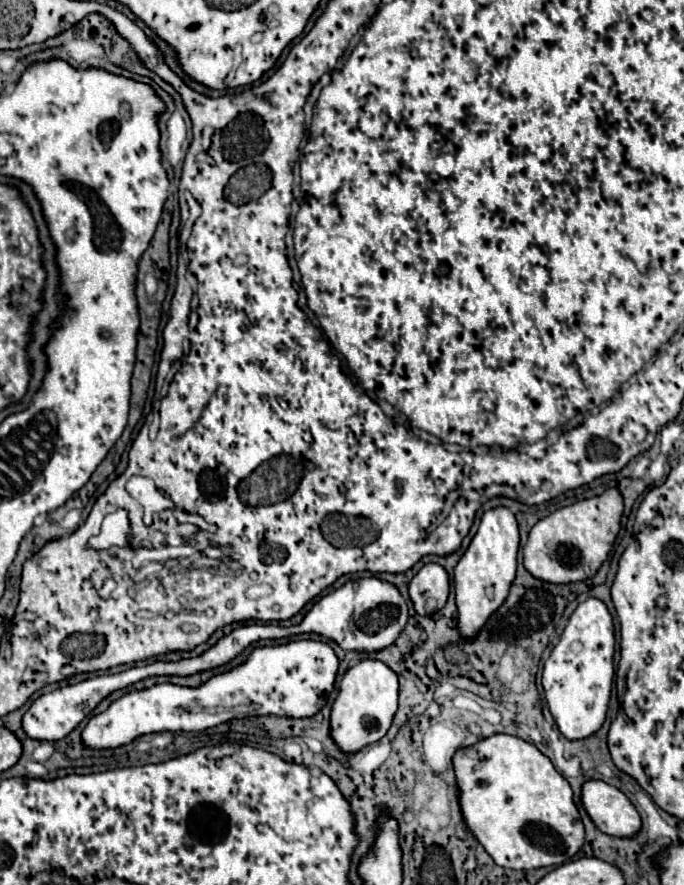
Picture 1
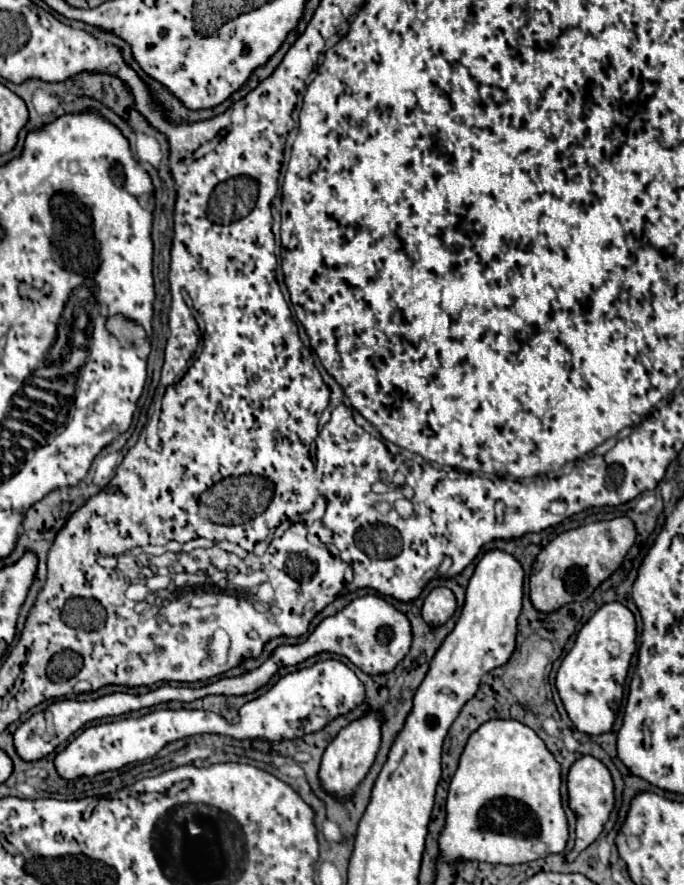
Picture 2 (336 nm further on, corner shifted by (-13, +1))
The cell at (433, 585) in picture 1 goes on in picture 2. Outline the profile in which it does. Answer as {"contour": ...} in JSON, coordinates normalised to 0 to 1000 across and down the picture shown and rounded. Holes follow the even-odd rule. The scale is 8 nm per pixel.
{"contour":[[[637,663],[629,668],[629,672],[620,677],[617,686],[617,699],[629,708],[649,706],[667,690],[667,675],[652,663]]]}

